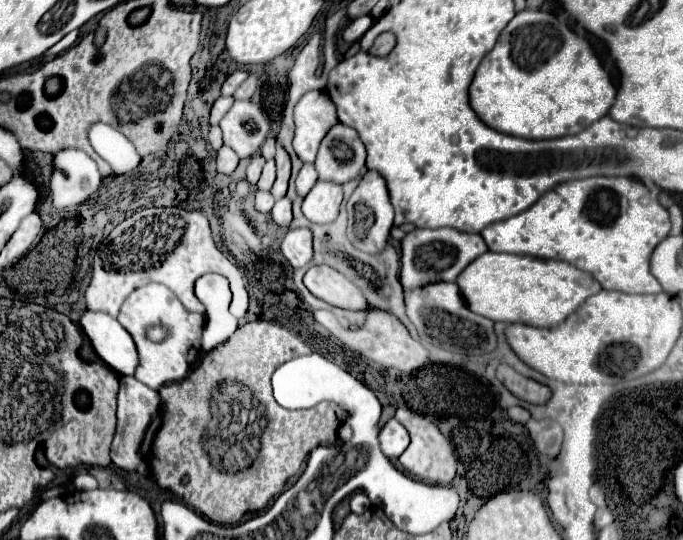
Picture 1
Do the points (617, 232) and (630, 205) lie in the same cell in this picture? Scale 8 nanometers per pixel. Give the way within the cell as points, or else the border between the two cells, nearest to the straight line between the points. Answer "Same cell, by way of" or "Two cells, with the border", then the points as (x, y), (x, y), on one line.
Same cell, by way of (633, 219)

